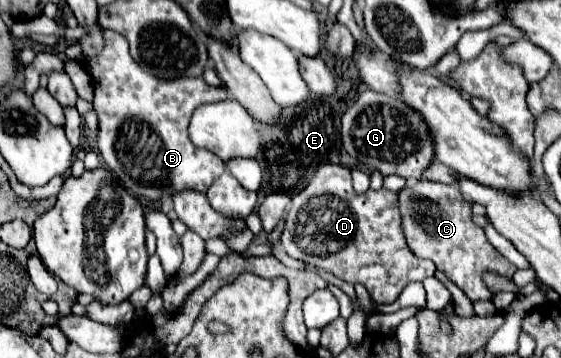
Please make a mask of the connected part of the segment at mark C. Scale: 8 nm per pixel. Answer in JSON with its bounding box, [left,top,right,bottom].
[399,179,517,301]

